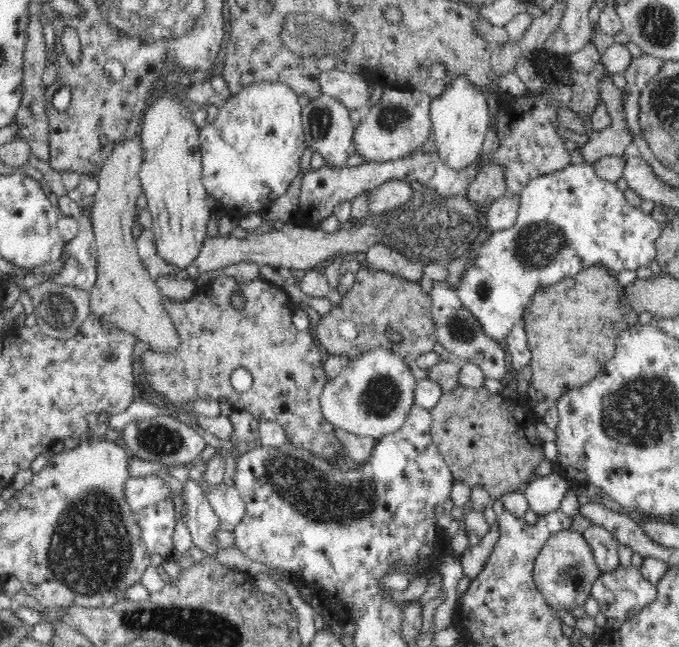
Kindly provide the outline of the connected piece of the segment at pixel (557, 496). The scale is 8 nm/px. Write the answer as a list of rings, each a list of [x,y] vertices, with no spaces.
[[[553,472],[551,475],[540,477],[524,488],[529,508],[536,515],[552,512],[560,508],[560,503],[569,489],[574,486],[563,475]]]

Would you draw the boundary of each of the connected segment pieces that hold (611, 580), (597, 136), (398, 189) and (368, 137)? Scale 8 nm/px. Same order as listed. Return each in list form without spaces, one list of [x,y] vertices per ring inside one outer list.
[[[614,568],[612,571],[601,572],[592,585],[591,595],[606,618],[622,622],[654,602],[657,590],[640,570],[634,574],[632,568]]]
[[[610,75],[600,80],[600,97],[606,103],[611,124],[605,129],[590,133],[590,141],[578,146],[579,154],[582,156],[581,162],[594,164],[603,156],[622,157],[633,149],[632,132],[626,126],[626,111],[620,94],[620,90],[612,83]]]
[[[396,179],[387,180],[370,192],[367,201],[369,214],[376,215],[394,210],[410,201],[412,193],[409,182]]]
[[[387,88],[379,101],[368,104],[368,112],[356,120],[354,148],[367,161],[384,162],[404,157],[420,149],[428,140],[432,121],[429,118],[431,98],[426,91]]]

